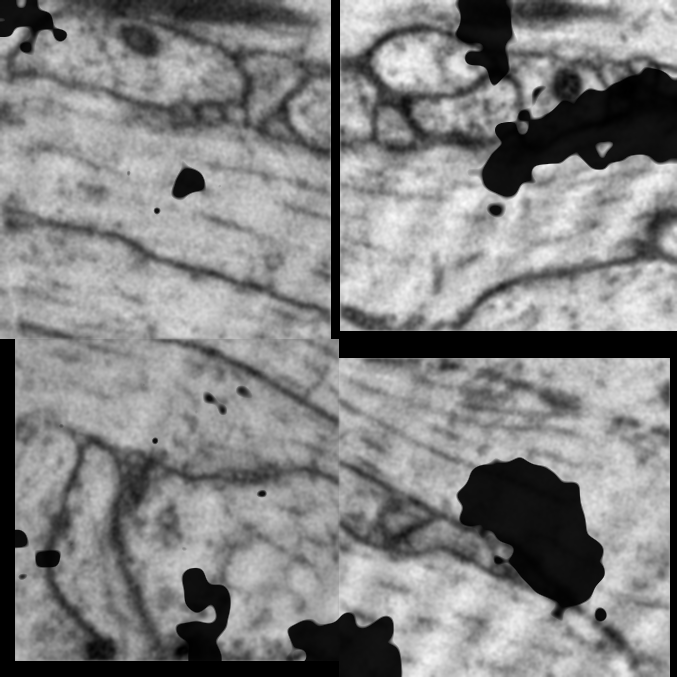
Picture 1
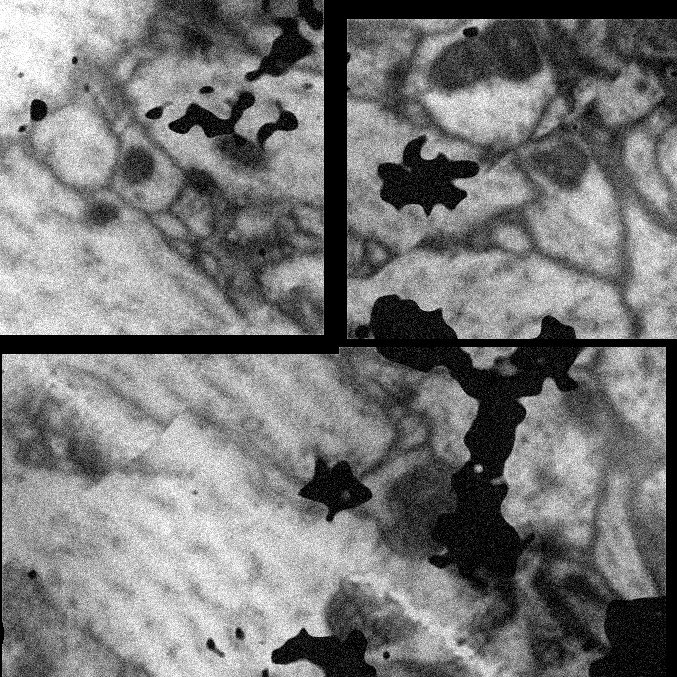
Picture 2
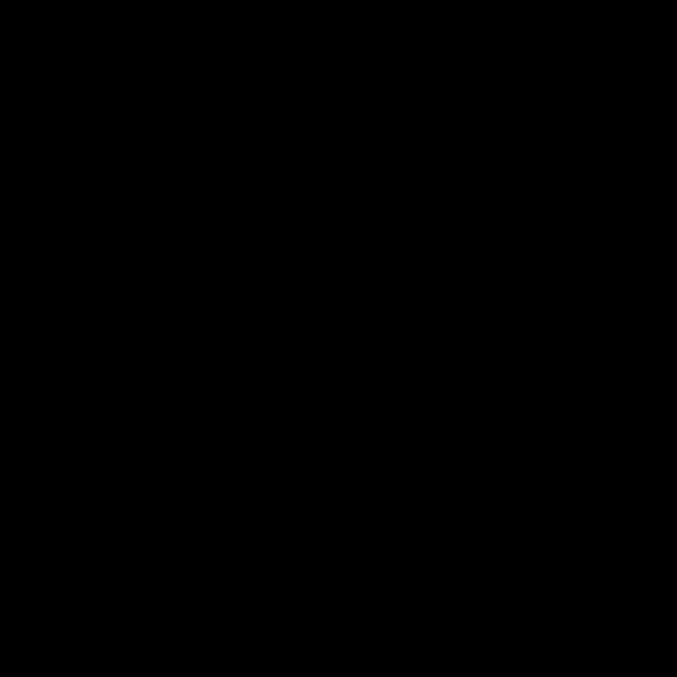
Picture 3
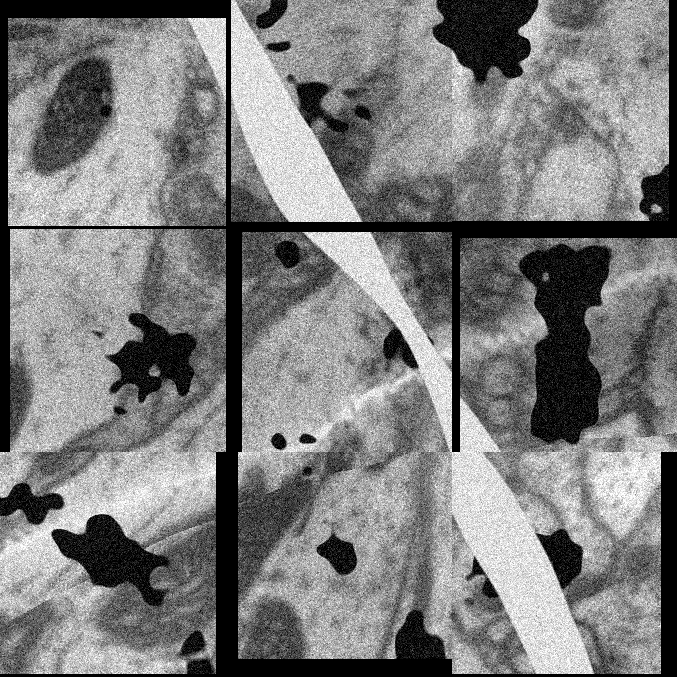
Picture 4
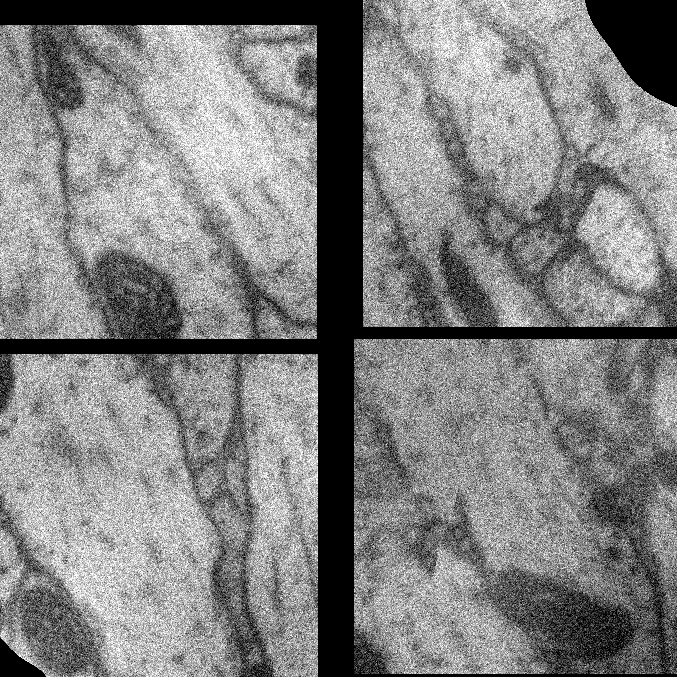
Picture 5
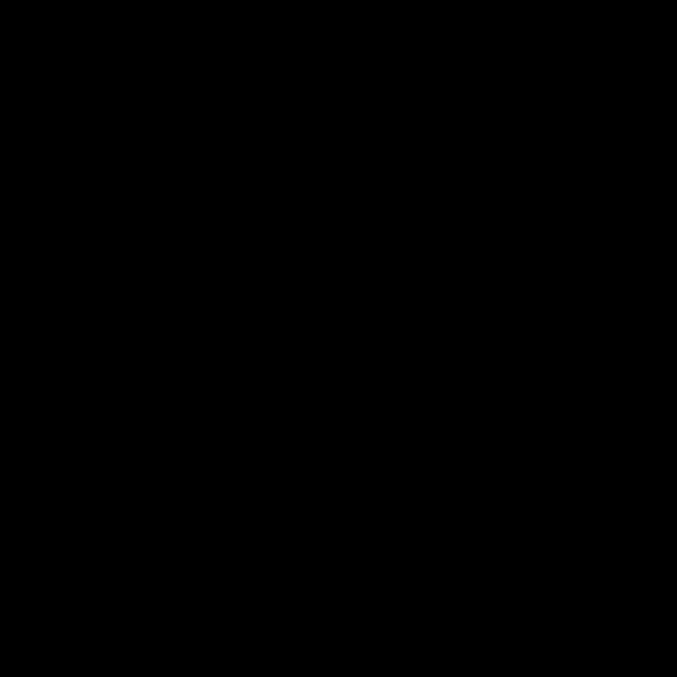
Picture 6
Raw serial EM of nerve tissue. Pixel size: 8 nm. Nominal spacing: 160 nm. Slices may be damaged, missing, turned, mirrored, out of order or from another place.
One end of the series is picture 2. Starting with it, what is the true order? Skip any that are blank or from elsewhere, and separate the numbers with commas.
2, 4, 5, 1

